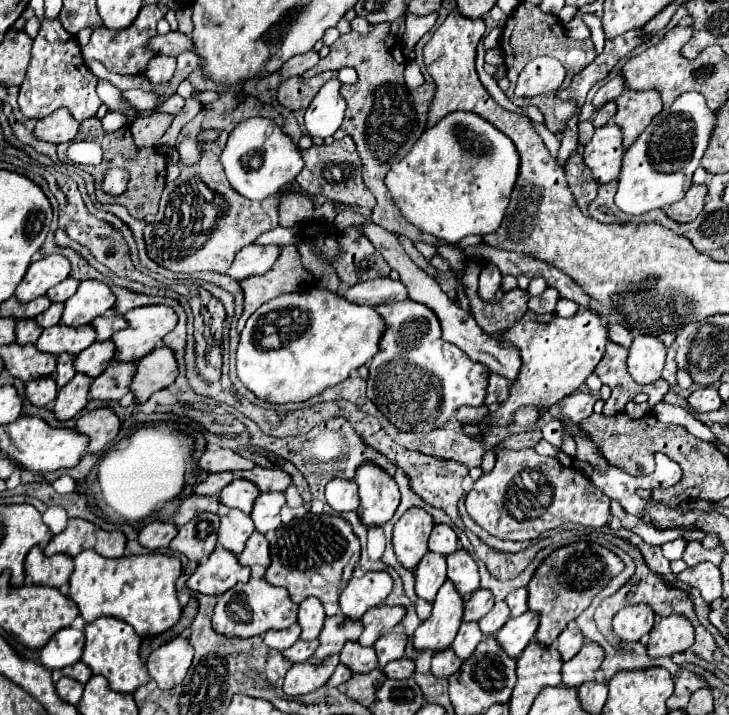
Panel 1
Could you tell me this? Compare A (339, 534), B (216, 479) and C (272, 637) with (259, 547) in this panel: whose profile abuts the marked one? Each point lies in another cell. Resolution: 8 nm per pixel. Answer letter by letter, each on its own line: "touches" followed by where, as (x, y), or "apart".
A: touches (269, 556)
B: apart
C: apart

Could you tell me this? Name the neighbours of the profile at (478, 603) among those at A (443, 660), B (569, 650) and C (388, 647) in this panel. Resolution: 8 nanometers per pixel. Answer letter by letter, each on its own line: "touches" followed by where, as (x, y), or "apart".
A: apart
B: apart
C: apart

